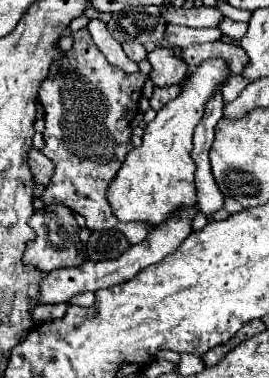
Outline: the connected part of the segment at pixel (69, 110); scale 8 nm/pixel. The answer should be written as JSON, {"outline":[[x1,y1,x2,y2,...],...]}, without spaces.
{"outline":[[81,29,81,31,73,33,73,49,67,51,61,61,53,63,47,81,39,89,39,103,45,109,43,155,47,155,55,163,55,175,43,193,43,203,45,205,51,205,53,201,63,203,71,211,85,217,87,229,91,229,91,231,93,229,117,229,127,237,127,241,131,245,137,245,147,237,149,225,117,221,113,217,113,213,109,213,109,203,105,203,105,185,109,185,109,181,117,175,117,169,121,169,127,153,133,151,133,147,135,147,131,143,131,137,133,137,131,121,139,111,137,103,141,99,145,81,147,81,147,77,141,71,125,73,123,69,113,67,105,59,105,55,97,49,89,31]]}

